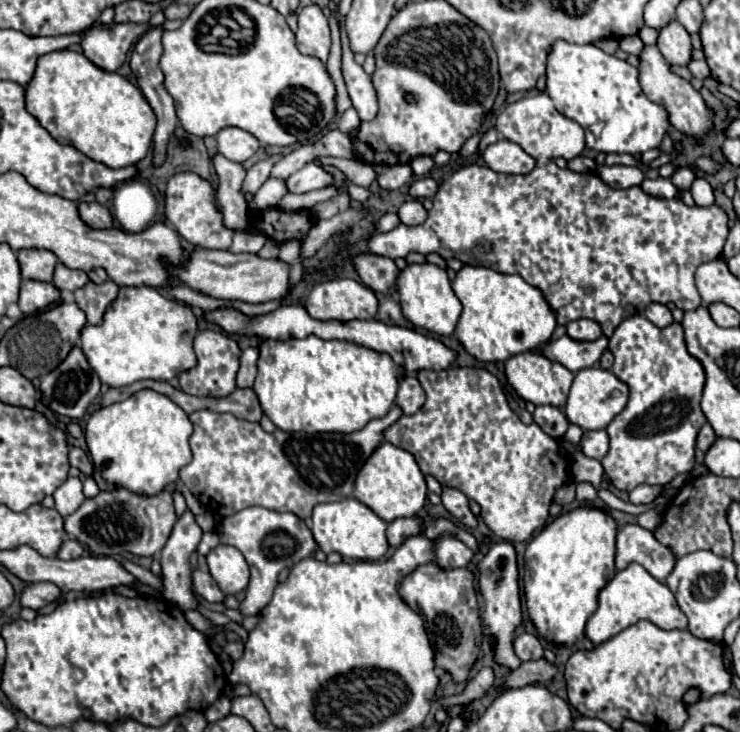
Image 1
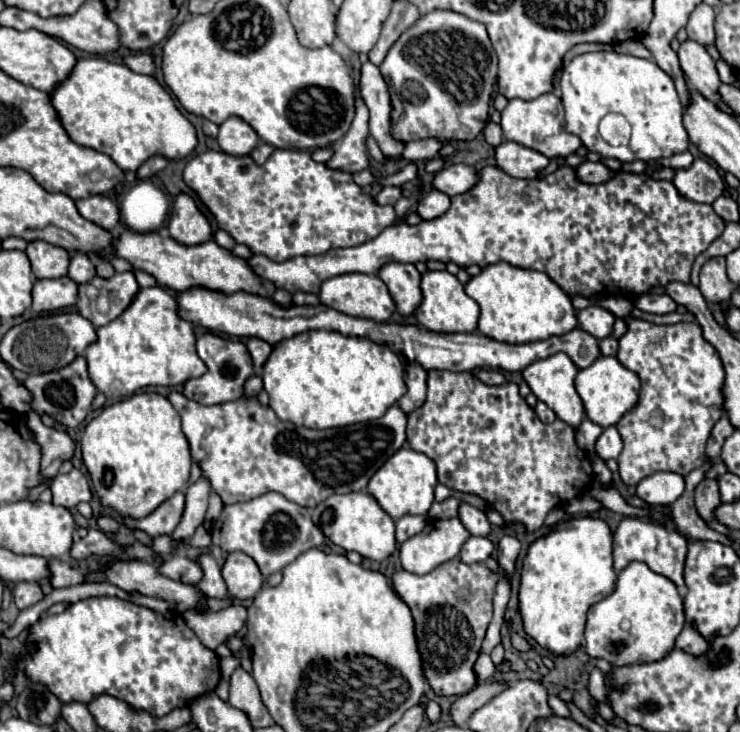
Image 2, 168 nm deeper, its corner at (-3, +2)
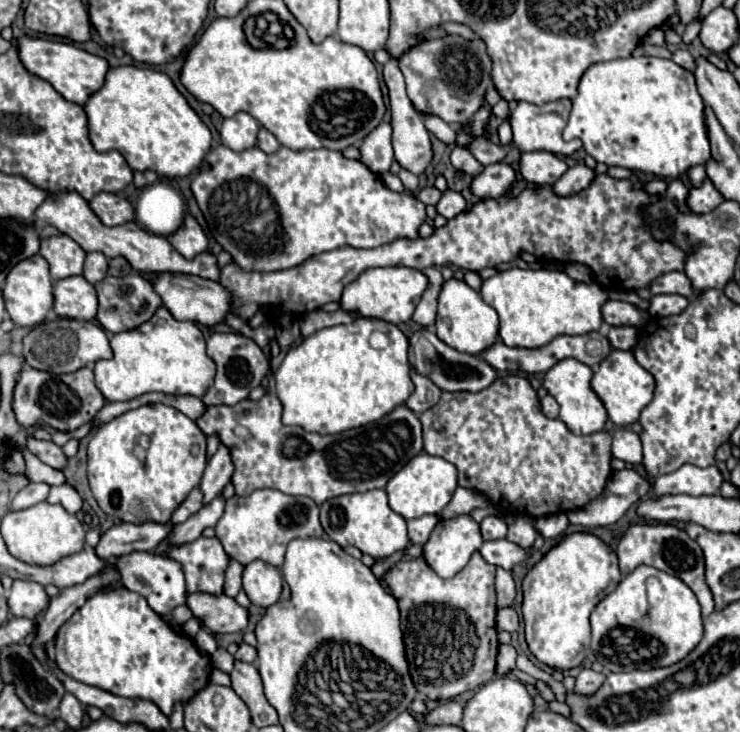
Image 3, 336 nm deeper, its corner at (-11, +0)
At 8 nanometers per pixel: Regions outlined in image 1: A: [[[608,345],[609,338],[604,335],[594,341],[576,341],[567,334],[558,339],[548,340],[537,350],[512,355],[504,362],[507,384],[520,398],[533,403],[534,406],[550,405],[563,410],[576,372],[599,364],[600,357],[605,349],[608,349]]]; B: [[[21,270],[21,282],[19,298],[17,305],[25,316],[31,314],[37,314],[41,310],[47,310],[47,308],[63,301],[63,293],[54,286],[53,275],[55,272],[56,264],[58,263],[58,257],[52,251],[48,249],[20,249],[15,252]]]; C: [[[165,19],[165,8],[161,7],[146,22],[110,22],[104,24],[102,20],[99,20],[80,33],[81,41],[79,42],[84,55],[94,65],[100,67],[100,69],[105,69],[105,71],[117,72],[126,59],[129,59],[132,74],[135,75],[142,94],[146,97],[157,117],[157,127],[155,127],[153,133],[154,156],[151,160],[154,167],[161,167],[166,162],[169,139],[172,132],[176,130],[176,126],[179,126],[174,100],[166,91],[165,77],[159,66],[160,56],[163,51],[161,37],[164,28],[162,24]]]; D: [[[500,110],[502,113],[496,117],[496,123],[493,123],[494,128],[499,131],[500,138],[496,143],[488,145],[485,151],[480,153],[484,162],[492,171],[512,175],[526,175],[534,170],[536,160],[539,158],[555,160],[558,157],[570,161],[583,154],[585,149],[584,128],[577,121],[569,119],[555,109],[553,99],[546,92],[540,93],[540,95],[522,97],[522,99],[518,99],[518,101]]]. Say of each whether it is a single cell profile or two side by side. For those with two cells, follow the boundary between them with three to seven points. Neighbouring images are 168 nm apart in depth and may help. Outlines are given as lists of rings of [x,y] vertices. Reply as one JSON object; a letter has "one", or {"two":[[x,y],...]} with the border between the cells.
{"A":{"two":[[537,350],[549,360],[561,362],[574,374]]},"B":{"two":[[23,280],[32,278],[52,282]]},"C":{"two":[[161,26],[153,26],[143,34],[132,45],[127,55],[128,58]]},"D":{"two":[[500,137],[502,136],[516,142],[536,159]]}}

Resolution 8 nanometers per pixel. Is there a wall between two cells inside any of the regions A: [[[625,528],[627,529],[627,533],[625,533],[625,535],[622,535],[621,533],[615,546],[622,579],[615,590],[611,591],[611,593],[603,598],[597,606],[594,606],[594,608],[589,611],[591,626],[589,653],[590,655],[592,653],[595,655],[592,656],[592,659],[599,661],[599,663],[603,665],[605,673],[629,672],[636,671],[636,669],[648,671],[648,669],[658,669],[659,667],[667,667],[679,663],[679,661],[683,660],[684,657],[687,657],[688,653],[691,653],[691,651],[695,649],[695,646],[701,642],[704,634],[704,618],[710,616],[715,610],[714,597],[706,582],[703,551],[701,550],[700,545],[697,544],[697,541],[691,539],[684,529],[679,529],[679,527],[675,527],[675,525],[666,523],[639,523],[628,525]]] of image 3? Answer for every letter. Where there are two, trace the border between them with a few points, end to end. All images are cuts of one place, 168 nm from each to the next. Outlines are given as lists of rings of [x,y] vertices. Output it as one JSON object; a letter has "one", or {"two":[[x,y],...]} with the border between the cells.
{"A":{"two":[[622,576],[639,564],[648,564],[678,576],[695,595],[703,618]]}}

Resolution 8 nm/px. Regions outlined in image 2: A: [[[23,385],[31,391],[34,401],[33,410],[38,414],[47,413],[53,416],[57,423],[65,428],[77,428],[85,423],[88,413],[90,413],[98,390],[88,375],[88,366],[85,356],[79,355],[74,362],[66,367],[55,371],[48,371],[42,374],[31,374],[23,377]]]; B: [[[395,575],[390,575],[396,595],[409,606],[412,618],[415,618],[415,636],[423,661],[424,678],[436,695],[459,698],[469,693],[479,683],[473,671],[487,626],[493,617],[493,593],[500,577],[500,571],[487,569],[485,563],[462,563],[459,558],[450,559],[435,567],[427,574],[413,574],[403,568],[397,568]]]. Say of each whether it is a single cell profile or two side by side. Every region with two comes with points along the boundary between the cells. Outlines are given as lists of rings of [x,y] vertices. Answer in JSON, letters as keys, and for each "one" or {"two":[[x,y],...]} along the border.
{"A":"one","B":"one"}

